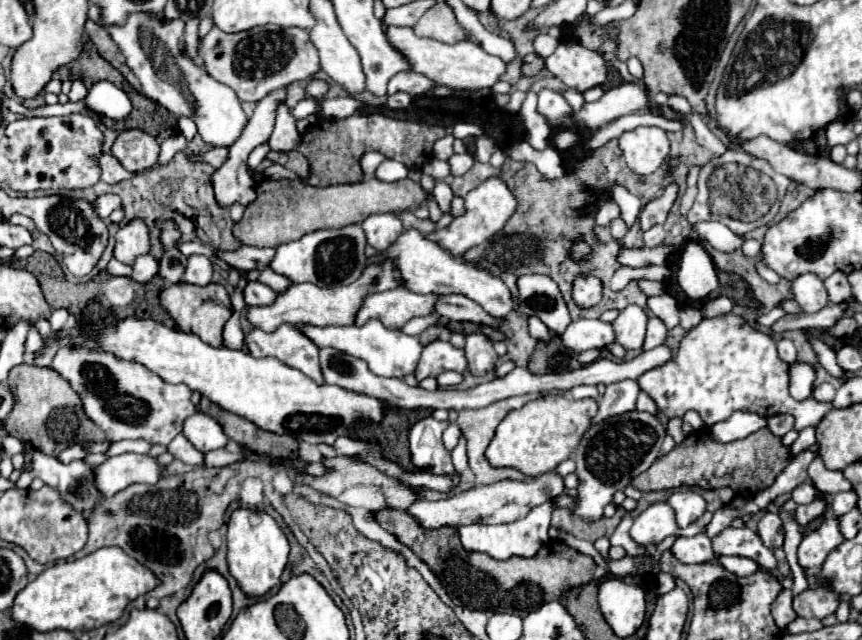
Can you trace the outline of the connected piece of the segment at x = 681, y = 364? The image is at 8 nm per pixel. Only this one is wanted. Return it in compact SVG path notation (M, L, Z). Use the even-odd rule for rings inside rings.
M730 312L704 318L688 330L680 340L676 356L646 372L646 380L638 380L638 384L668 418L682 418L688 410L696 410L704 424L712 426L728 420L732 412L742 410L764 418L792 414L796 418L796 430L816 426L832 410L832 404L822 404L814 398L794 400L790 396L788 372L790 366L778 356L774 338L760 332L744 316Z

